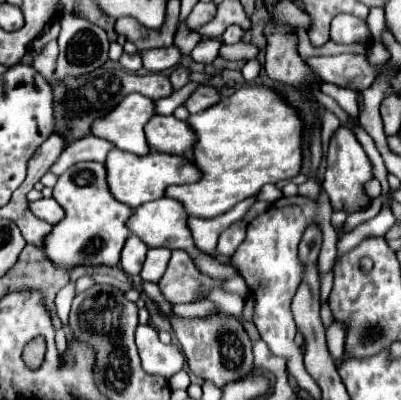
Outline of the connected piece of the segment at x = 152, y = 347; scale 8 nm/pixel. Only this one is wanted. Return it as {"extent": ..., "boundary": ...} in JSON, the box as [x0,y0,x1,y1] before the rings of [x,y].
{"extent":[137,326,185,378],"boundary":[[[153,326],[137,328],[137,348],[145,372],[171,378],[184,367],[185,357],[175,344],[163,344]]]}

